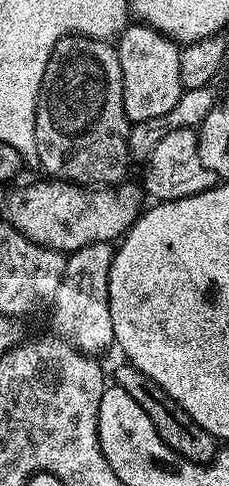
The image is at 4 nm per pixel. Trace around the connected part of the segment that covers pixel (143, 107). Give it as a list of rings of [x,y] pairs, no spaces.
[[[141,23],[127,24],[116,38],[120,59],[120,75],[124,75],[124,111],[131,123],[144,123],[168,115],[182,94],[180,79],[180,45],[171,41],[152,26]]]

